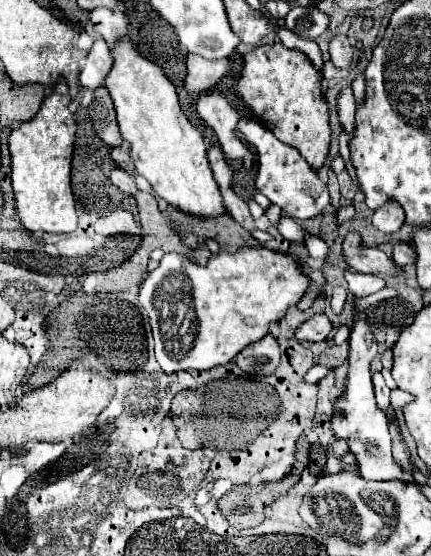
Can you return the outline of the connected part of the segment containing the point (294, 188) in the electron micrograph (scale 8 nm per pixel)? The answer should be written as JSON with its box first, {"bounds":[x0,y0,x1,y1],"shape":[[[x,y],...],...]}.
{"bounds":[237,118,331,220],"shape":[[[241,118],[237,124],[237,130],[257,150],[257,156],[259,156],[259,172],[257,172],[255,186],[273,204],[277,204],[287,216],[297,218],[297,220],[307,220],[307,218],[321,214],[329,206],[331,200],[329,200],[327,186],[307,166],[305,158],[301,158],[301,154],[295,148],[279,142],[263,124],[259,124],[257,120],[251,120],[251,118]]]}

